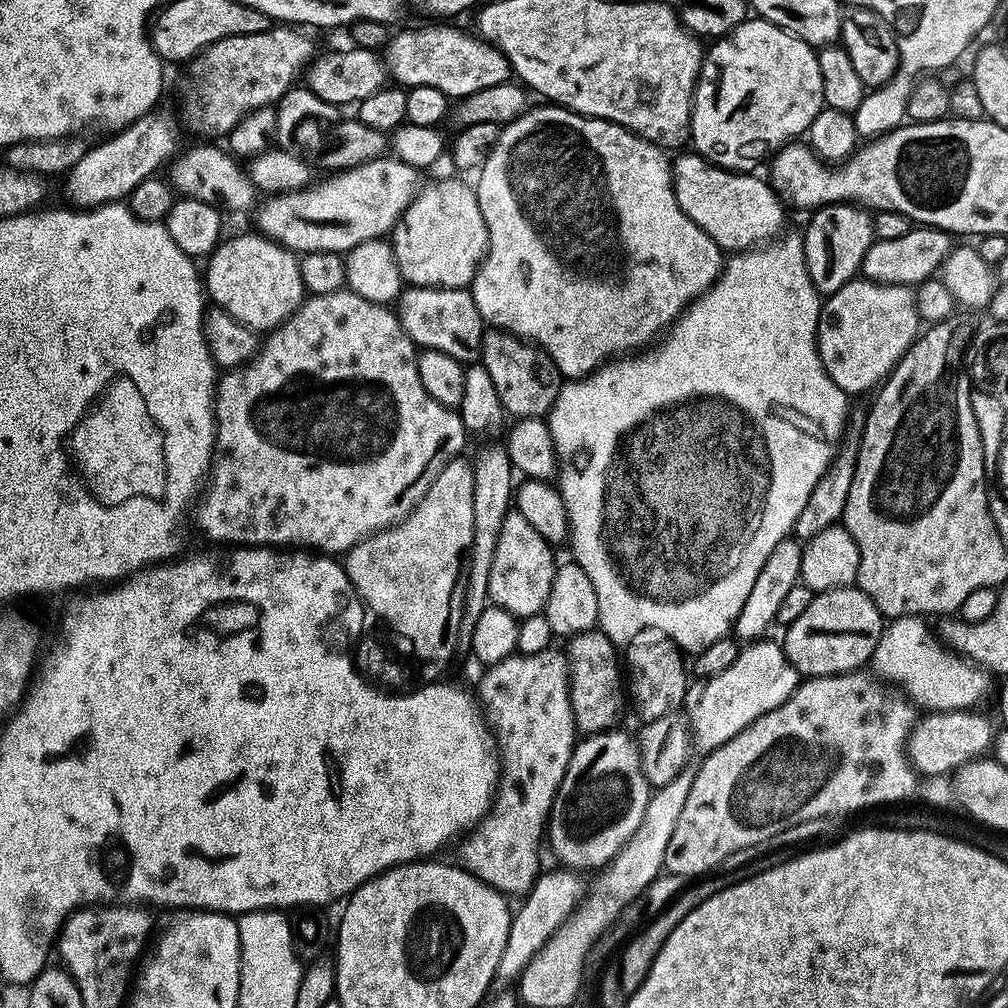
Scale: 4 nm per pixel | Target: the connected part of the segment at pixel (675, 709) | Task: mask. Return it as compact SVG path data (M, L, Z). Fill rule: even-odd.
M656 638L652 642L635 641L624 656L628 677L628 696L637 716L648 724L669 719L683 711L690 685L684 654L680 646L670 638Z

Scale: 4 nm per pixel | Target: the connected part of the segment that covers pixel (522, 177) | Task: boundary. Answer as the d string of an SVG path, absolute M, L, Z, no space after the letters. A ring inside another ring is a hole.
M532 115L521 116L501 131L495 148L492 149L484 167L479 169L480 185L475 185L474 188L488 231L488 254L485 256L483 264L480 265L480 272L474 278L470 291L485 325L489 329L501 328L504 331L485 331L482 363L494 382L494 390L498 390L498 398L502 398L505 413L516 420L538 420L547 417L551 412L562 387L562 379L560 380L559 374L556 373L556 368L562 375L568 376L564 378L575 382L592 375L613 358L635 353L632 352L635 348L645 347L644 349L647 349L649 347L647 344L659 332L667 333L672 325L684 315L689 306L696 303L705 292L712 291L716 281L720 278L720 273L724 271L726 263L725 253L717 248L715 242L694 222L690 222L690 218L686 218L678 206L676 187L672 185L674 164L671 159L668 161L669 153L665 149L643 140L640 144L640 152L632 152L632 156L640 156L640 165L644 165L644 172L648 172L648 176L636 176L636 180L632 180L632 200L624 200L624 196L613 196L608 193L606 170L601 164L599 154L595 152L593 143L588 142L587 138L600 136L600 140L604 140L604 132L608 132L608 136L612 136L612 140L632 140L636 136L629 128L609 124L606 120L588 118L580 122L575 132L568 124L543 124L538 117ZM519 339L537 344L549 357L539 352L538 349L523 344Z

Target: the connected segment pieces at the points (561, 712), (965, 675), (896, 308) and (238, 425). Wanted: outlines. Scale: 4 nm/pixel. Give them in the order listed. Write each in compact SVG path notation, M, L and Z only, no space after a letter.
M549 650L537 656L515 654L501 664L489 667L484 672L484 681L480 684L480 692L478 691L479 699L494 725L495 735L502 741L502 760L506 765L506 775L498 789L492 811L471 837L473 840L468 844L468 853L462 864L483 884L490 884L497 892L509 897L527 897L538 879L541 871L540 839L544 836L544 826L552 810L552 799L557 799L578 743L576 715L572 709L570 660L565 653L563 656L556 651Z
M919 615L902 616L887 625L878 650L870 659L873 675L883 683L902 689L916 707L930 714L979 709L980 703L992 692L993 677L949 650L923 620Z
M857 278L823 301L818 333L820 357L830 379L843 392L847 392L849 397L856 398L859 392L877 389L895 373L896 365L911 350L921 332L922 321L916 305L916 292L911 287L902 284L875 284L873 280Z
M351 290L305 299L300 311L263 341L256 359L248 367L229 371L225 375L228 377L219 381L216 422L220 453L214 464L216 485L208 496L208 504L200 508L200 524L205 534L212 540L229 540L236 544L232 546L287 546L292 550L347 554L363 540L407 518L428 493L429 485L426 480L424 484L424 475L428 471L439 474L451 460L461 459L465 455L464 447L470 441L468 427L459 411L442 407L434 402L434 398L430 398L430 394L426 394L426 386L422 386L422 376L418 374L417 359L418 349L400 325L399 315L391 307L366 302L366 298L355 296Z

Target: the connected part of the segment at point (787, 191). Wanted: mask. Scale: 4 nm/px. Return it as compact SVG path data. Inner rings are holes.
M905 126L886 136L865 143L851 157L852 168L848 168L848 172L829 170L816 157L816 153L808 147L807 143L793 142L775 153L774 159L771 161L773 164L770 183L776 189L777 196L791 207L793 204L796 208L819 210L820 200L828 200L831 205L840 204L840 192L844 192L844 196L869 196L869 205L886 212L900 212L912 222L919 221L922 214L918 210L914 210L910 206L910 202L903 197L903 193L898 187L897 172L894 171L897 165L896 152L898 146L902 146L902 138L910 137L913 134L913 129Z

